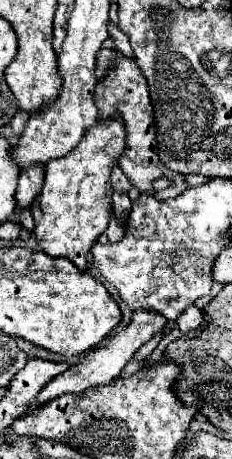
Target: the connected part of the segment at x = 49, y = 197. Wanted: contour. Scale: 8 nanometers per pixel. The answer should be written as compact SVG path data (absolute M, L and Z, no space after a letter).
M112 116L90 126L78 146L64 158L50 160L44 166L44 186L32 204L36 222L36 242L48 256L62 256L86 270L86 256L94 240L108 228L112 218L112 186L110 172L126 146L126 128L122 118Z

